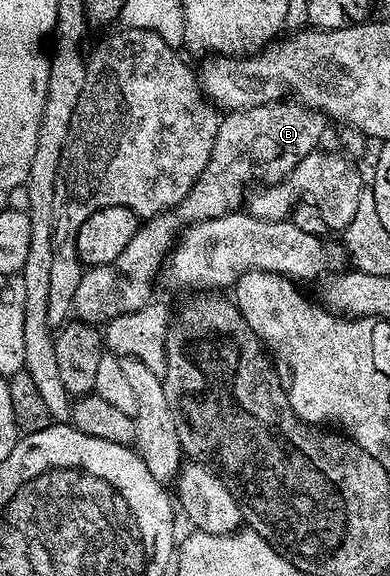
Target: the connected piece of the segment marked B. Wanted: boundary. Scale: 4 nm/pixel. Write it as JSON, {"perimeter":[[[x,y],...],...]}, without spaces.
{"perimeter":[[[284,100],[244,110],[224,113],[219,119],[217,140],[205,172],[193,184],[189,196],[166,214],[146,219],[137,236],[123,246],[114,264],[84,269],[77,296],[73,296],[73,314],[80,322],[106,324],[118,314],[139,310],[152,301],[151,278],[160,277],[181,231],[197,222],[213,220],[238,211],[248,197],[247,185],[256,178],[259,184],[281,182],[305,160],[320,149],[323,133],[329,125],[320,110],[301,102]]]}

